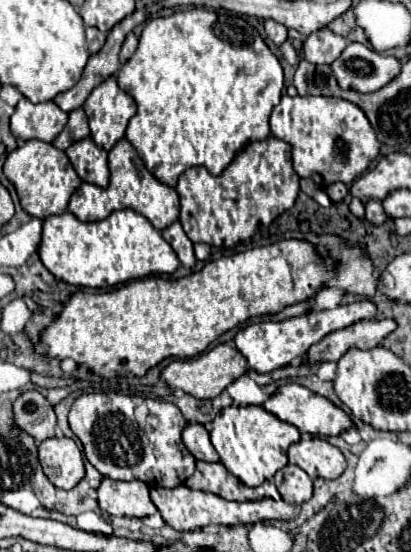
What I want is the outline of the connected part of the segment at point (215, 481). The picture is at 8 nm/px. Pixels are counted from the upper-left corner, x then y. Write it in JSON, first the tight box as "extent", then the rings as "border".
{"extent":[185,461,277,501],"border":[[[197,461],[195,473],[185,483],[191,489],[209,491],[229,501],[251,501],[251,499],[263,499],[277,495],[277,489],[271,483],[263,483],[259,487],[247,487],[237,477],[233,477],[223,463],[205,463]]]}

